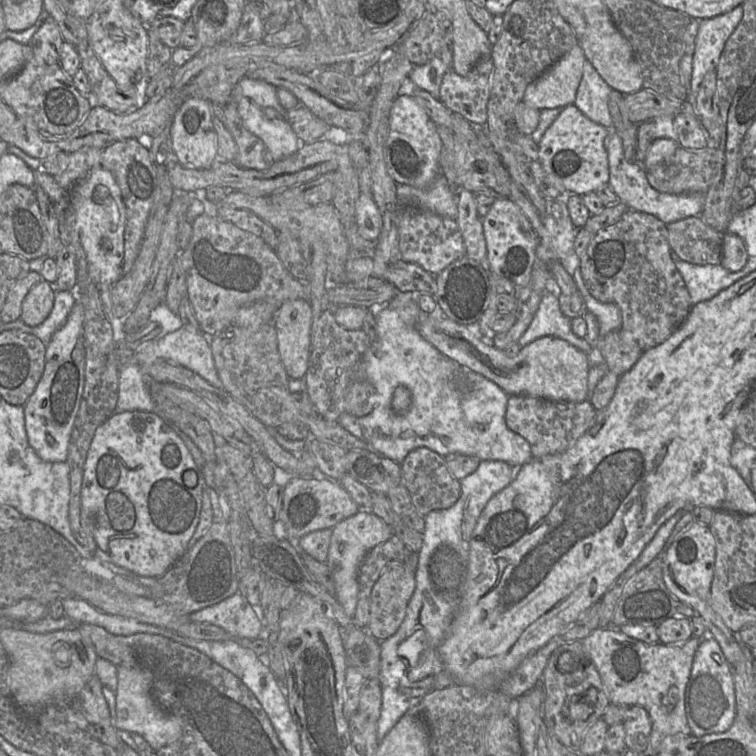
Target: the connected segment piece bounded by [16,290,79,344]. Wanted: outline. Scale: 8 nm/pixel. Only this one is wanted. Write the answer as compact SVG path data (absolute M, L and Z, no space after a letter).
M58 290L52 312L42 324L34 327L18 327L16 329L33 334L47 344L55 332L65 324L71 310L78 301L78 296L75 292Z

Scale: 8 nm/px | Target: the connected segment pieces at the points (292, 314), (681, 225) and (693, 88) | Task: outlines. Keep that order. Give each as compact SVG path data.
M306 299L285 301L276 310L273 325L277 331L280 357L289 378L304 379L307 372L313 319L313 310Z
M691 216L667 224L667 238L674 255L698 265L722 263L722 235L701 216Z
M739 5L729 12L700 20L688 95L696 96L706 74L716 68L728 38L742 17L743 8Z

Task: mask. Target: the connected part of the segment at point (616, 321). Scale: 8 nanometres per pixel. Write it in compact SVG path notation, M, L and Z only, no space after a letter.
M580 269L573 272L572 278L585 302L587 310L597 318L599 337L601 338L612 331L620 329L622 317L619 307L613 303L600 302L590 295Z

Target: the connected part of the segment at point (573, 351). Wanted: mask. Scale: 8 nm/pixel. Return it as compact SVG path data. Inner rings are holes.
M438 311L428 315L420 313L416 329L426 341L431 343L442 354L459 363L466 371L480 374L494 382L508 395L528 395L552 401L587 400L589 359L586 353L561 338L544 336L521 347L516 356L508 357L502 350L495 348L485 340L477 332L476 325L465 326L458 324Z

